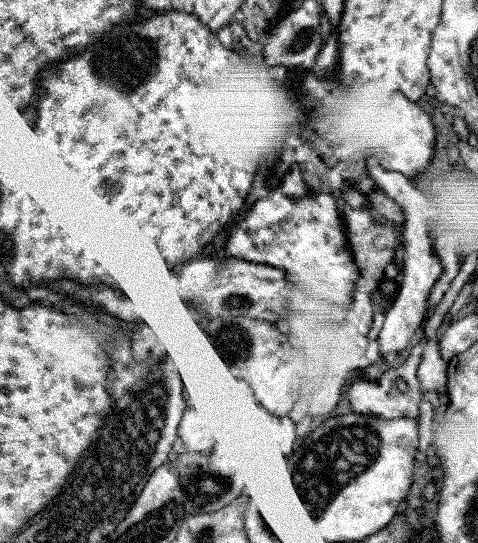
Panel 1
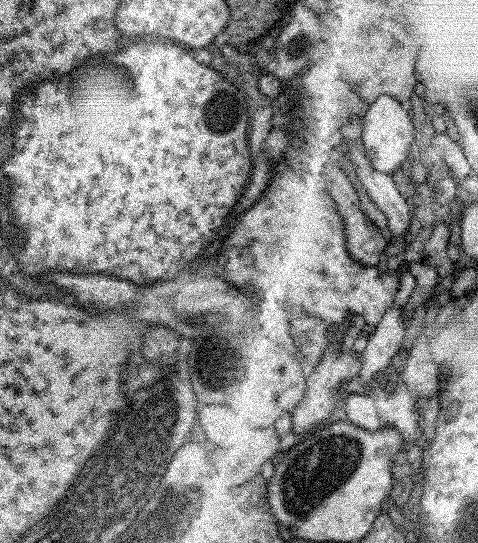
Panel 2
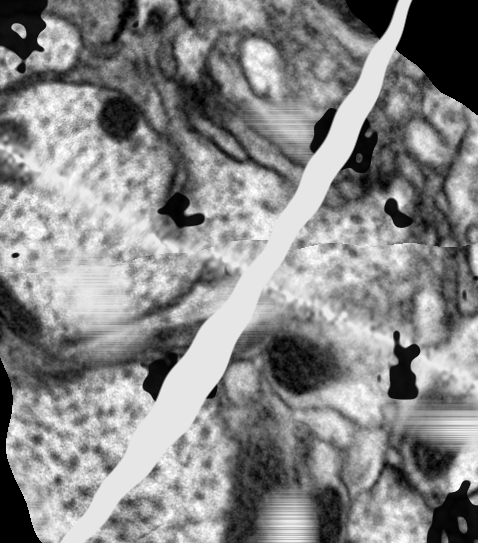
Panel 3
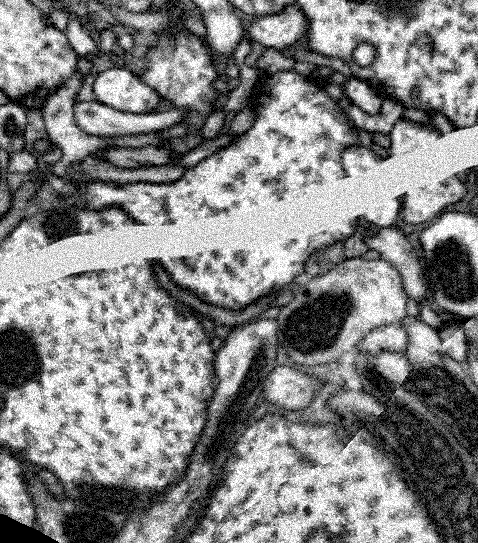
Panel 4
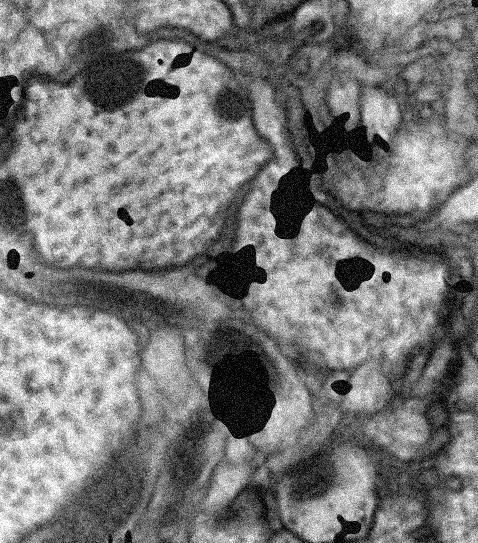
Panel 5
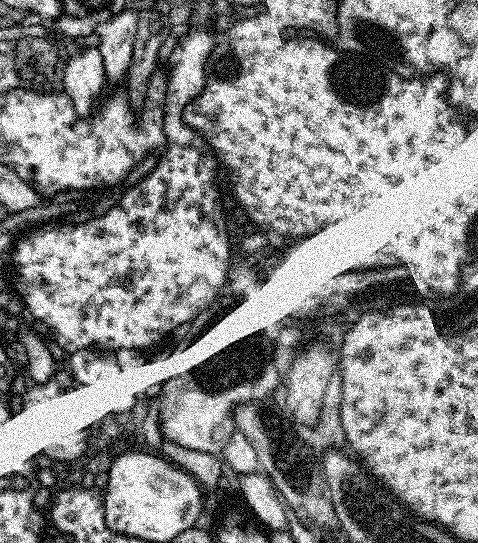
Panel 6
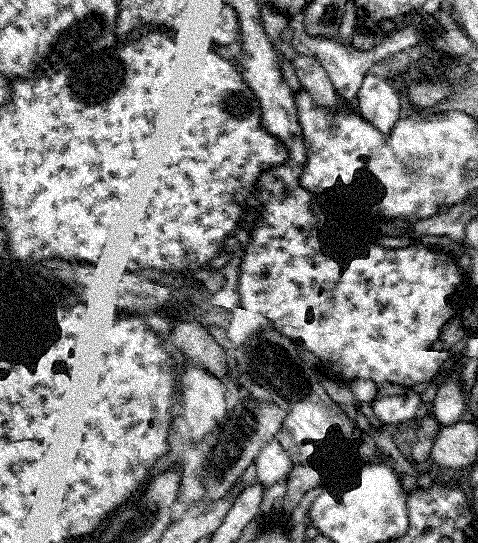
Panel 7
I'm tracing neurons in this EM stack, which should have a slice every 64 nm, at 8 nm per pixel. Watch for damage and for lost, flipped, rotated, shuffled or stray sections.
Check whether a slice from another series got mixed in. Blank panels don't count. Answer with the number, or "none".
none

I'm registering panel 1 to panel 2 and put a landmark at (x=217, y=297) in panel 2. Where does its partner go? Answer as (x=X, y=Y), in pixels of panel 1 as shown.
(x=234, y=279)

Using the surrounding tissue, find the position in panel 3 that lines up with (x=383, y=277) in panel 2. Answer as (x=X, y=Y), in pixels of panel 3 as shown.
(x=358, y=221)

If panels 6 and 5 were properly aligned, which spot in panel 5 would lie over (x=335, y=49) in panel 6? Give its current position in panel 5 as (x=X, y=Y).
(x=140, y=49)

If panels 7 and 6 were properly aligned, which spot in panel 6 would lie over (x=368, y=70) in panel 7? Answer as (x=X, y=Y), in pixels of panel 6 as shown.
(x=94, y=36)

